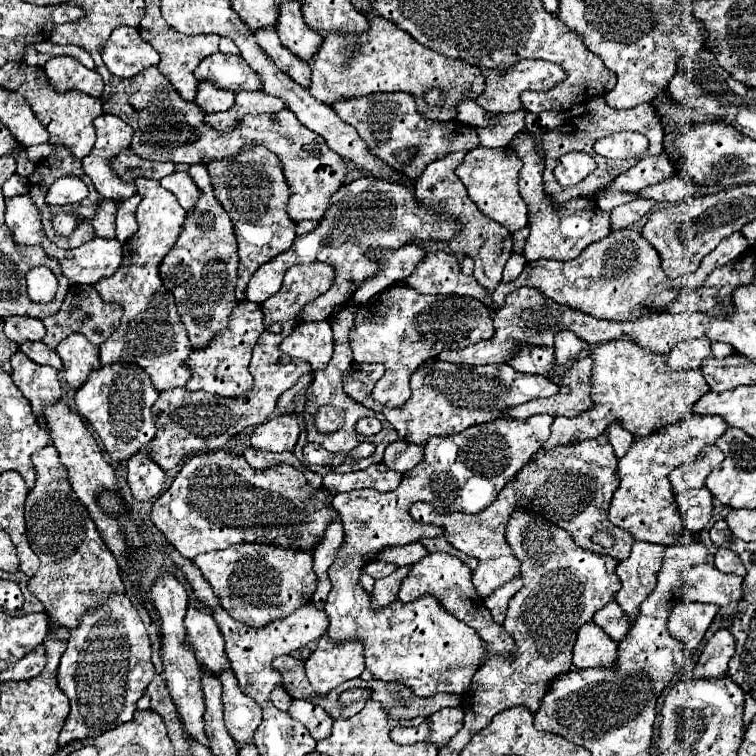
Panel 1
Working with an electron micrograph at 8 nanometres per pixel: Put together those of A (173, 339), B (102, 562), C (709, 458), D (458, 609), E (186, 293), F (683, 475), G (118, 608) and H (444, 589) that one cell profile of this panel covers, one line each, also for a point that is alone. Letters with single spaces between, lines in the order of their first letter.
A
B
C F
D H
E
G

